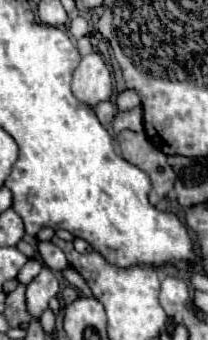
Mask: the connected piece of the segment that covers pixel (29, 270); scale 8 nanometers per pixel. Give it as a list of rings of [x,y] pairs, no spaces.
[[[29,259],[29,261],[23,265],[23,269],[19,271],[19,275],[17,275],[19,283],[23,283],[23,285],[31,283],[31,279],[35,279],[41,269],[43,269],[43,265],[41,265],[39,259]]]

